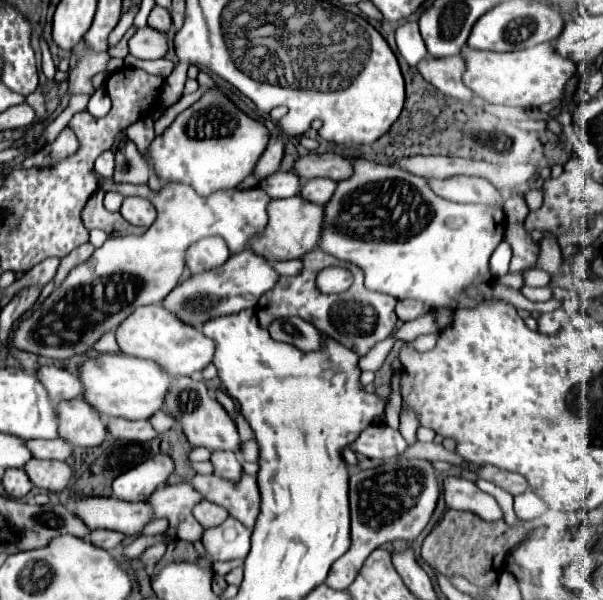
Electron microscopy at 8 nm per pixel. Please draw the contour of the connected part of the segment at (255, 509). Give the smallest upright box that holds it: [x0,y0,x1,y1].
[192,472,260,528]

